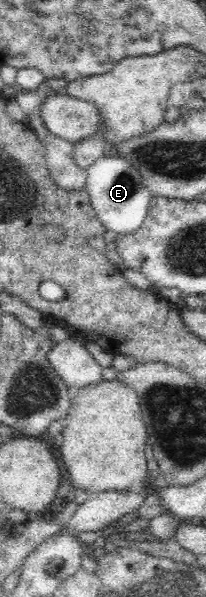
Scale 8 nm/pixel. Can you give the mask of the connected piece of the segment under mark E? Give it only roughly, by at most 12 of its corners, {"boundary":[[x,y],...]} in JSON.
{"boundary":[[119,155],[87,169],[85,190],[107,231],[135,232],[152,195]]}

